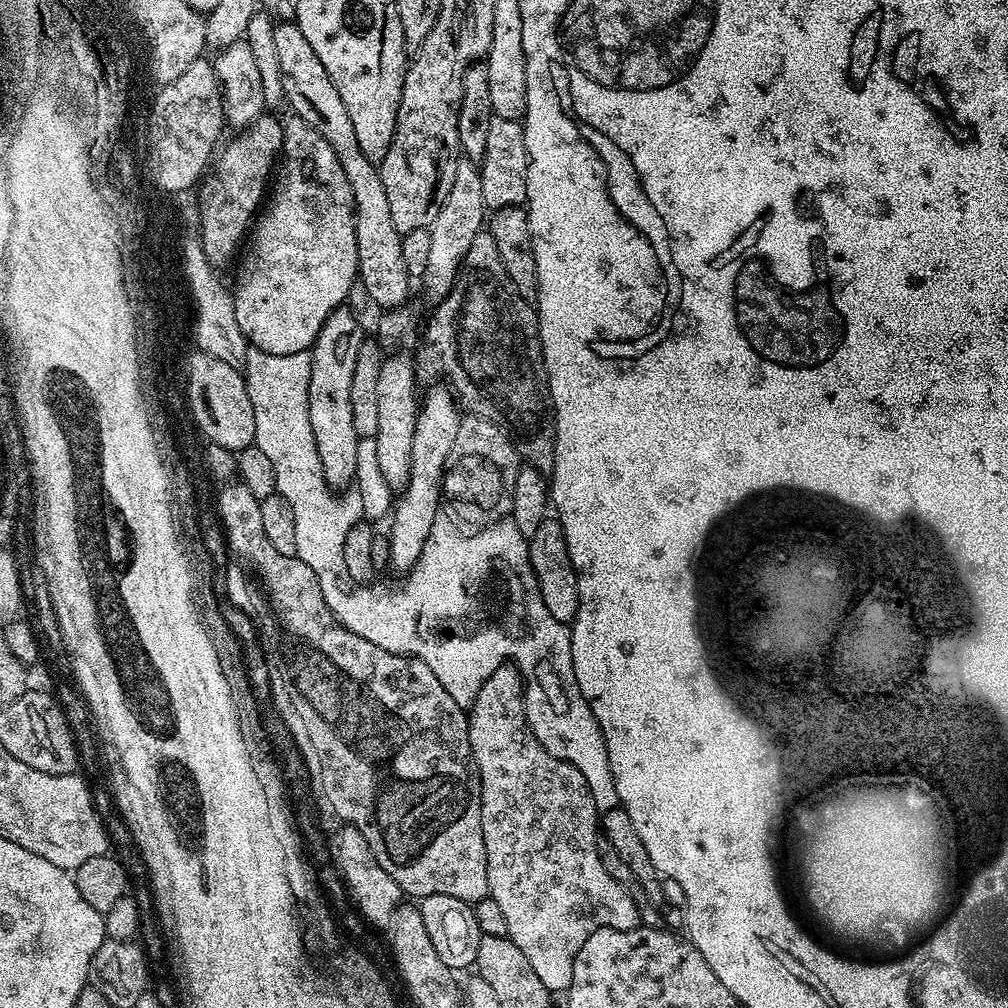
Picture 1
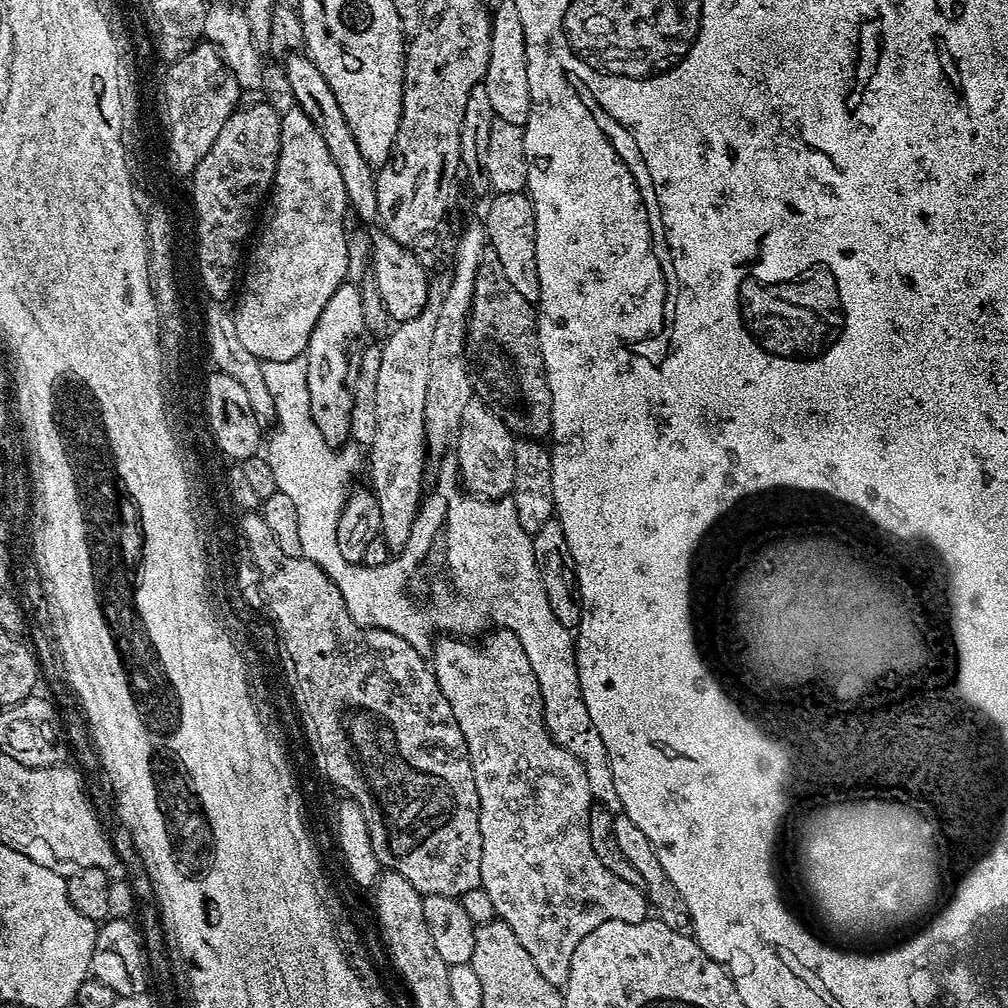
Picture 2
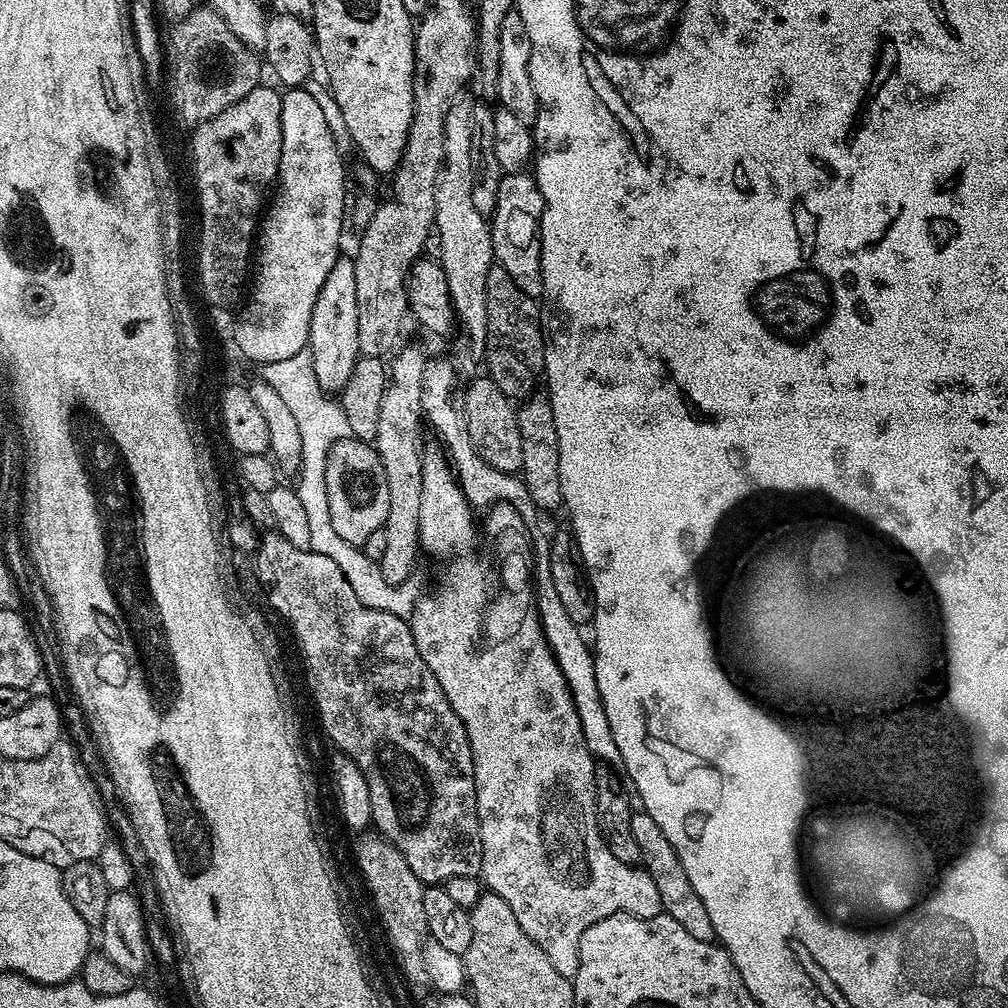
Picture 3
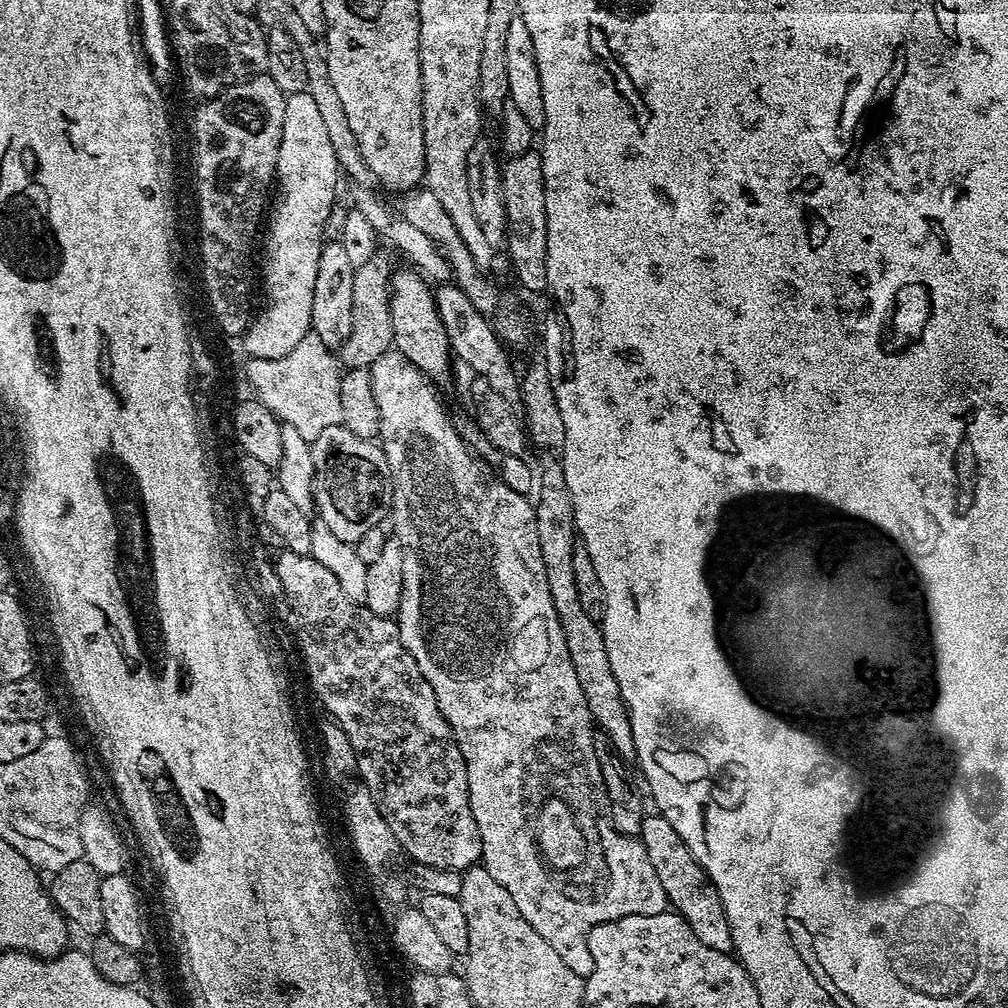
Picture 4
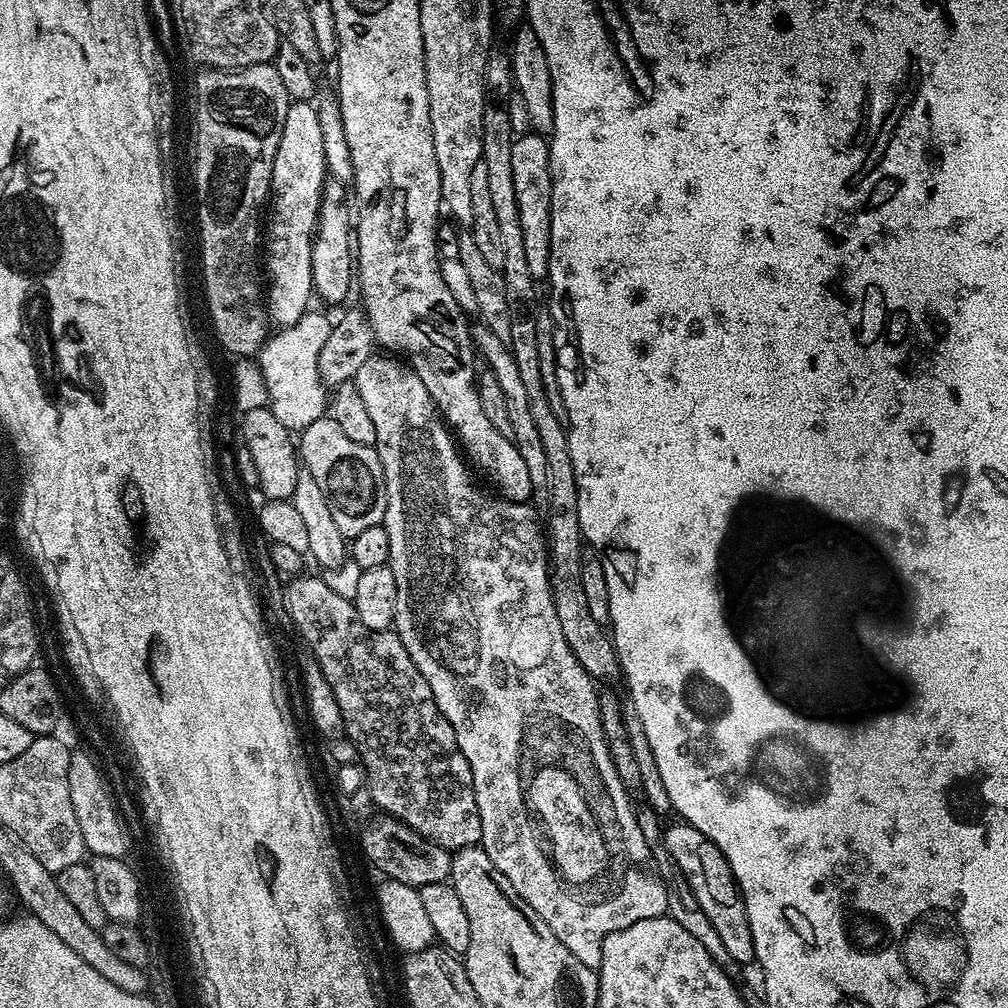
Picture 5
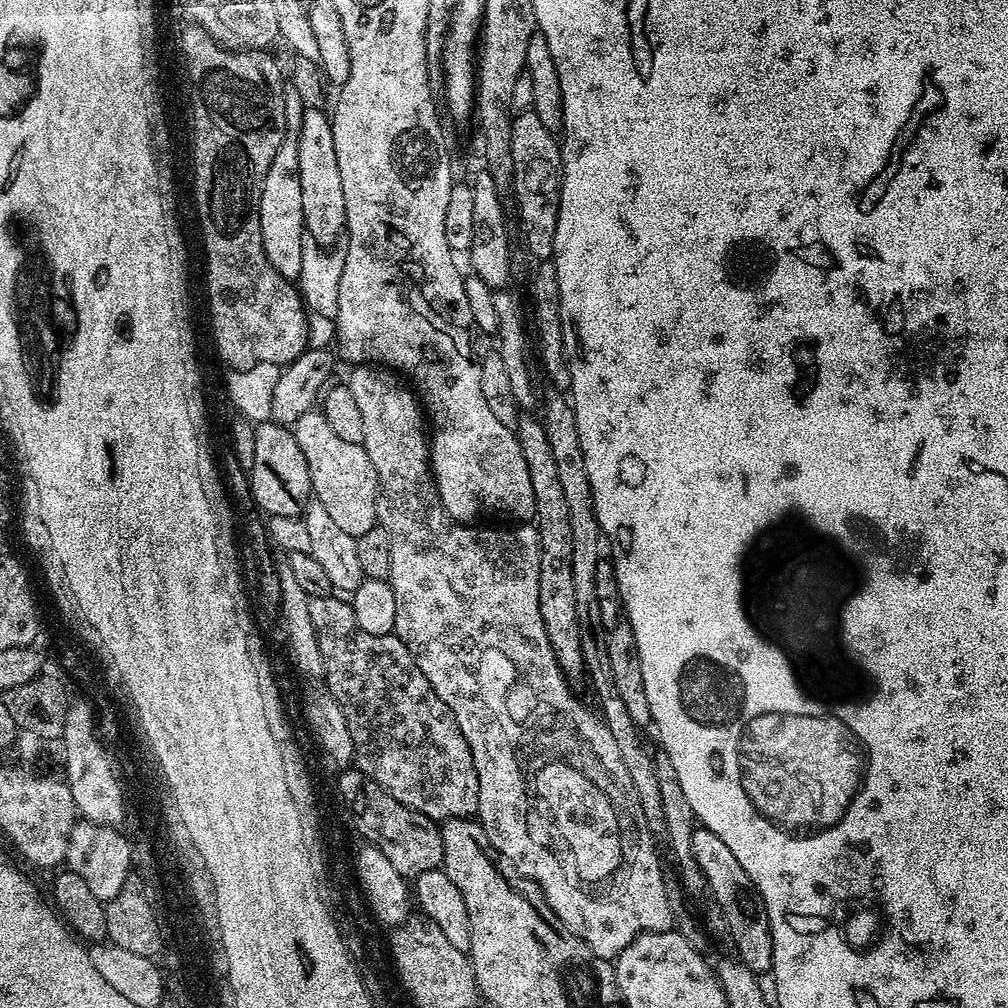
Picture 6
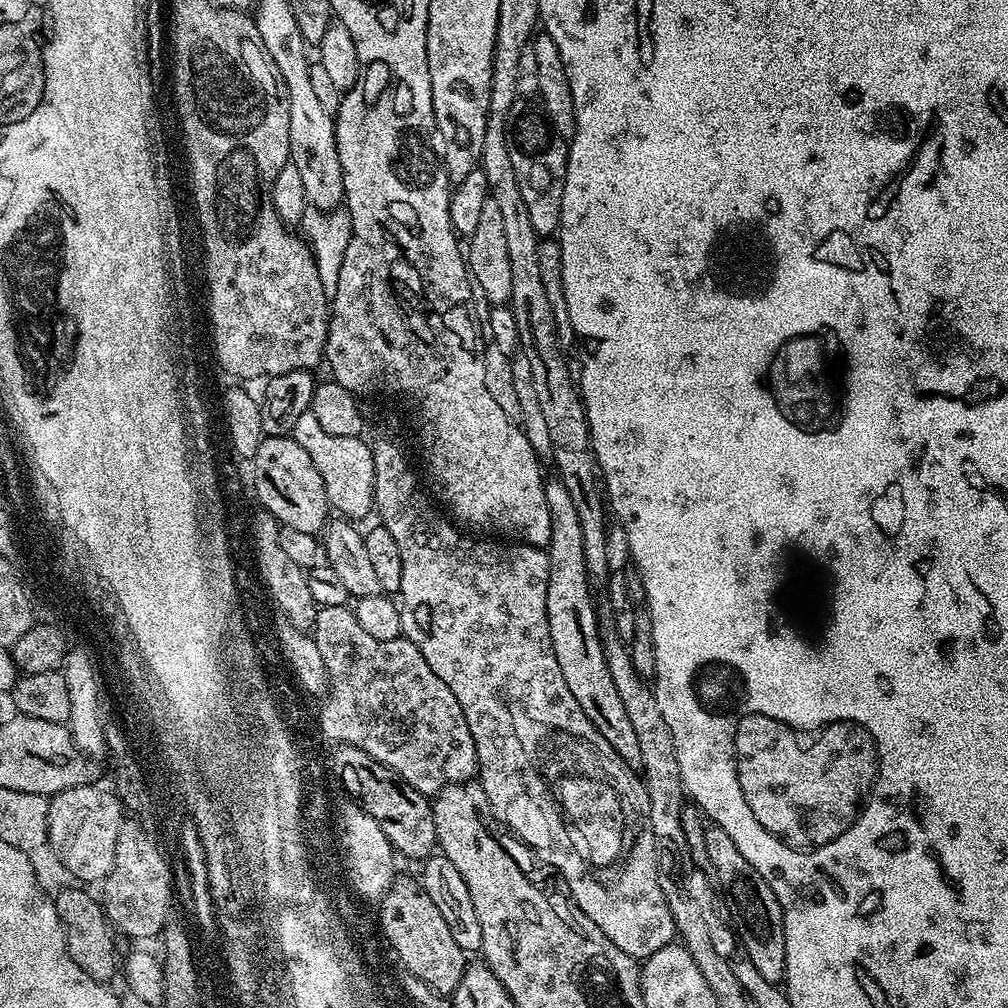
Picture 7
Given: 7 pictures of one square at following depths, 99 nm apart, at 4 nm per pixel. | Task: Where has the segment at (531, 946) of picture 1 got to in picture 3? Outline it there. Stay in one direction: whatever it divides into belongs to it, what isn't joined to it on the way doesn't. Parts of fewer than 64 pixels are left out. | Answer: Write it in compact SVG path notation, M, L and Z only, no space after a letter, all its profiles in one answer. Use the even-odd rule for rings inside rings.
M436 442L425 443L421 451L422 462L422 496L418 502L418 534L420 546L425 553L429 552L438 560L448 560L444 569L440 572L440 581L432 593L421 595L412 607L410 623L414 634L414 646L418 646L418 654L422 654L422 662L430 666L434 678L438 678L438 686L446 694L454 714L462 722L462 726L468 735L472 761L474 762L474 786L476 787L476 809L478 810L478 822L480 823L480 837L482 838L482 873L483 883L487 891L498 894L510 910L514 910L514 918L518 918L518 926L530 934L533 942L540 947L542 954L550 958L550 966L558 970L558 974L569 978L578 974L578 962L580 961L580 939L594 922L602 922L602 918L610 918L615 912L629 912L645 920L661 915L660 899L658 898L658 886L654 886L654 878L645 872L643 867L618 862L614 854L606 846L602 834L598 830L596 821L596 766L591 750L586 746L584 727L578 718L576 703L572 697L570 686L554 658L552 648L544 636L544 626L540 623L540 612L536 609L536 593L534 591L534 563L532 564L532 540L528 537L528 528L525 517L513 504L497 504L491 509L488 521L484 524L484 549L476 552L476 524L472 521L473 505L469 504L460 488L460 481L456 473L452 471L452 465L448 463L441 445Z

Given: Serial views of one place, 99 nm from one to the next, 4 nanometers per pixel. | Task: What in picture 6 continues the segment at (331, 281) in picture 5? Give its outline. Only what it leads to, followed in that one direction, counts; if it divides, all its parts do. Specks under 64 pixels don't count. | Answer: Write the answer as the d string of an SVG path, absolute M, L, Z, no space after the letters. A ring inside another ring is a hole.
M305 107L296 142L307 235L322 245L335 245L339 241L336 239L339 236L341 239L346 232L346 197L342 194L342 170L338 170L338 156L334 154L334 134L329 115L319 108Z

